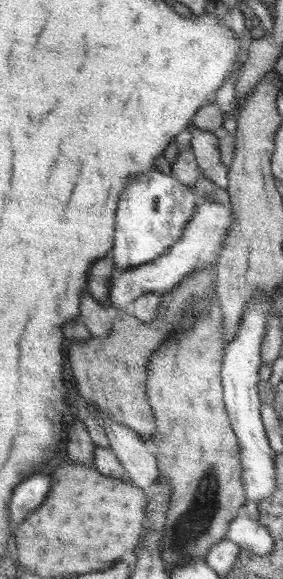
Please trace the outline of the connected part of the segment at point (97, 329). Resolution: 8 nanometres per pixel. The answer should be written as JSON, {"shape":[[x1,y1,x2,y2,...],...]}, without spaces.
{"shape":[[83,289,81,293,79,310,81,310,79,321,87,326,92,336,105,337,111,331,113,312,109,310,109,307,97,302,88,289]]}

